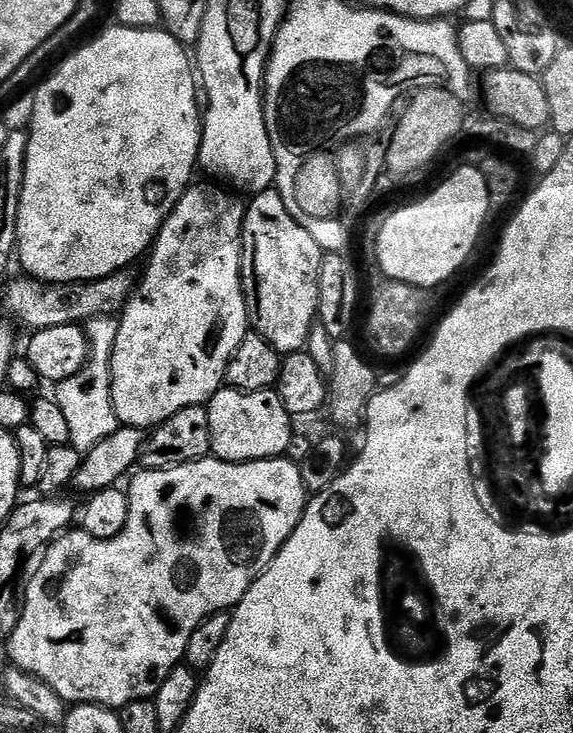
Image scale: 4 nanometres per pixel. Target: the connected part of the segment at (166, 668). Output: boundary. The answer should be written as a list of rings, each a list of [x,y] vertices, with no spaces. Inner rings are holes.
[[[209,458],[179,464],[173,468],[140,470],[131,480],[132,485],[127,485],[126,488],[130,498],[130,522],[126,530],[122,530],[118,538],[109,540],[99,540],[83,530],[69,530],[57,536],[43,553],[39,561],[40,569],[33,574],[28,589],[25,592],[23,589],[20,621],[16,623],[14,634],[6,641],[11,663],[24,672],[29,672],[31,676],[42,678],[42,682],[46,682],[46,686],[50,686],[50,690],[54,690],[54,694],[58,694],[58,698],[62,698],[69,706],[100,704],[104,708],[119,710],[131,700],[151,700],[156,697],[162,682],[166,682],[172,671],[181,667],[186,646],[190,646],[190,636],[215,612],[235,609],[240,599],[250,590],[252,583],[268,569],[270,562],[280,553],[280,547],[287,542],[290,534],[294,534],[310,499],[301,465],[286,458],[248,460],[245,464],[232,464],[228,460]]]

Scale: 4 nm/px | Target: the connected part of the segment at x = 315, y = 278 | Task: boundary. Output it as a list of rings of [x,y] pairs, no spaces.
[[[275,187],[255,193],[251,200],[244,215],[244,261],[240,271],[244,279],[244,297],[248,303],[251,327],[281,354],[303,352],[308,347],[312,326],[318,320],[320,271],[326,254],[318,242],[314,242],[310,230],[306,230],[296,219],[295,212],[286,206],[282,194]]]

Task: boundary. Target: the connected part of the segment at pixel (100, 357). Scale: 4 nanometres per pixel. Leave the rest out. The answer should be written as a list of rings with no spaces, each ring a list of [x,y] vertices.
[[[99,316],[97,320],[87,321],[86,331],[90,341],[88,365],[74,378],[55,385],[54,399],[62,406],[62,415],[70,426],[70,444],[81,454],[94,450],[118,427],[114,398],[112,397],[112,351],[118,338],[119,323],[111,316]]]

